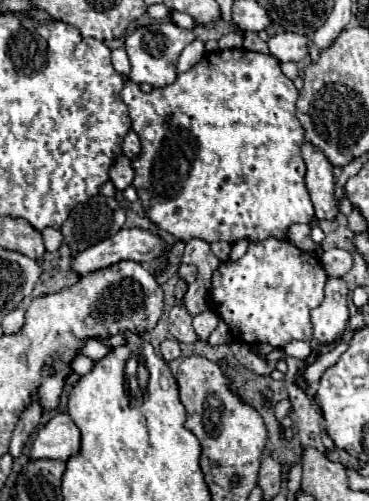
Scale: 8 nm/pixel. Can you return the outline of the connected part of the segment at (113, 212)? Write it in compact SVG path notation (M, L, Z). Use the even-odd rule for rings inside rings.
M96 194L84 204L78 204L68 220L60 226L64 244L74 252L82 252L110 236L126 222L126 212L116 198Z

